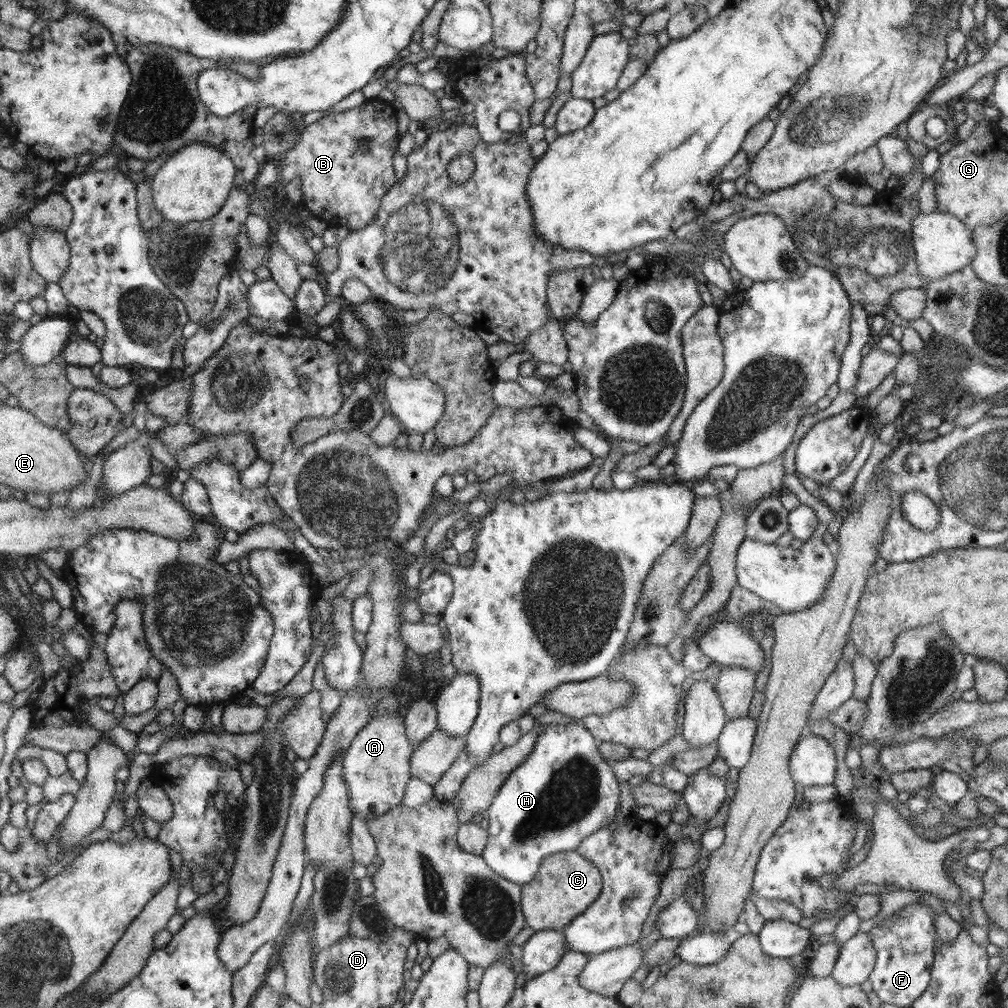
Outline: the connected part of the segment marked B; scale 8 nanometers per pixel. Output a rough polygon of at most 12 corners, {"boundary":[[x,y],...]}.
{"boundary":[[397,105],[324,114],[277,160],[298,208],[360,230],[396,183]]}

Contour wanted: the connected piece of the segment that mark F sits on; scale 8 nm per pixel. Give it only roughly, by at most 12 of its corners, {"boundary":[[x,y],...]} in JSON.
{"boundary":[[906,905],[868,933],[882,1003],[910,1007],[928,988],[934,912]]}

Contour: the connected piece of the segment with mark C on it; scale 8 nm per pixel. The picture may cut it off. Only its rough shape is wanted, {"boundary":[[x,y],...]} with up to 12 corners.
{"boundary":[[556,852],[521,886],[525,922],[564,931],[600,896],[602,876]]}

